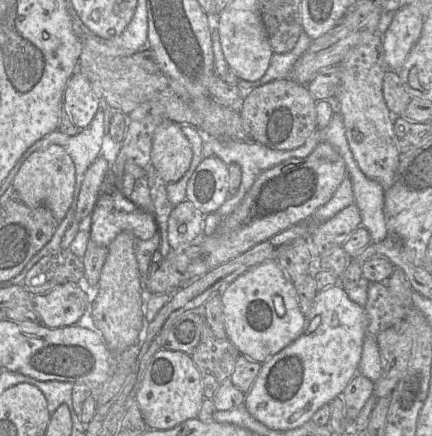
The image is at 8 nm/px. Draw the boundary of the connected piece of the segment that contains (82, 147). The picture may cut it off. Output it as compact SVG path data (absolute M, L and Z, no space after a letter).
M102 106L97 111L91 124L80 130L76 135L67 135L56 130L29 147L16 164L21 165L27 157L35 151L50 145L60 145L72 158L76 173L76 191L73 210L76 210L78 197L85 173L89 166L103 152L103 137L106 134L104 127L104 110Z

